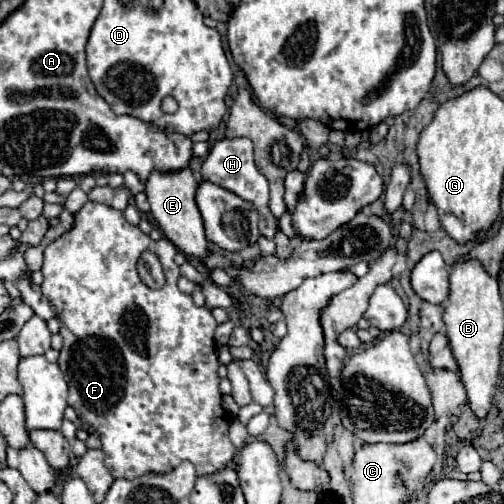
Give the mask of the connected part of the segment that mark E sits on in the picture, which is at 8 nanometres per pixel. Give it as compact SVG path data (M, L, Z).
M184 168L180 172L152 172L146 182L146 196L152 206L152 218L158 222L166 238L184 254L190 254L204 262L208 256L208 240L204 236L202 214L198 212L198 204L194 200L196 188L198 182L194 180L190 168Z

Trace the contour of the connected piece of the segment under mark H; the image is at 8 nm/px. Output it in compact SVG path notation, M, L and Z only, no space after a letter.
M224 138L220 142L216 142L210 150L210 154L206 156L204 164L202 164L202 180L214 182L230 192L234 192L236 196L252 202L260 214L260 234L266 238L272 238L276 232L276 218L268 208L268 182L266 178L256 170L254 164L254 152L252 152L252 142L248 138Z

